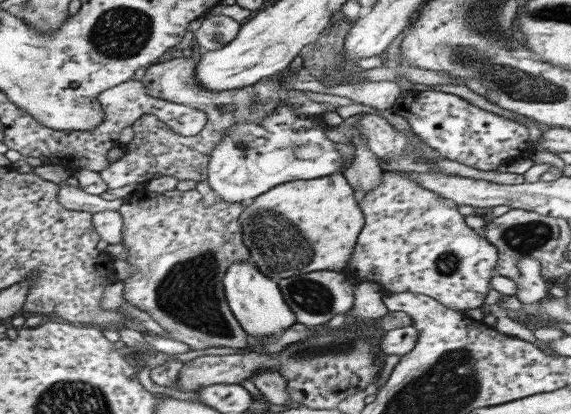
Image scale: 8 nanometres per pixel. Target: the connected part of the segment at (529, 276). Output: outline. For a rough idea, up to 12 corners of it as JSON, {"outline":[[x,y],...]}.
{"outline":[[516,260],[516,300],[534,304],[548,297],[540,266]]}

